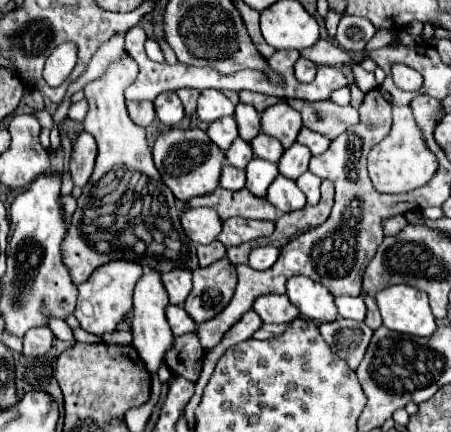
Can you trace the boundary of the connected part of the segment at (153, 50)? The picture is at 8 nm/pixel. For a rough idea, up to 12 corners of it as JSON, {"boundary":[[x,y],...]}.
{"boundary":[[146,40],[145,51],[155,62],[164,62],[164,55],[155,40]]}

